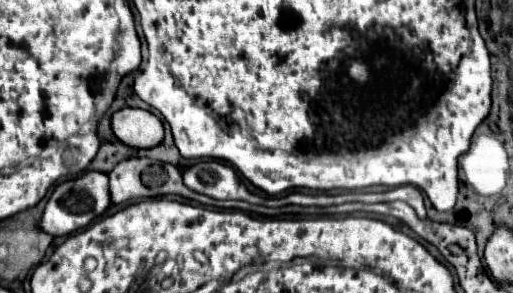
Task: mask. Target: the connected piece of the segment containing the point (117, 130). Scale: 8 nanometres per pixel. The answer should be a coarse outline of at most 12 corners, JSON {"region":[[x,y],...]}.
{"region":[[144,109],[112,115],[114,135],[150,149],[164,137],[162,121]]}

